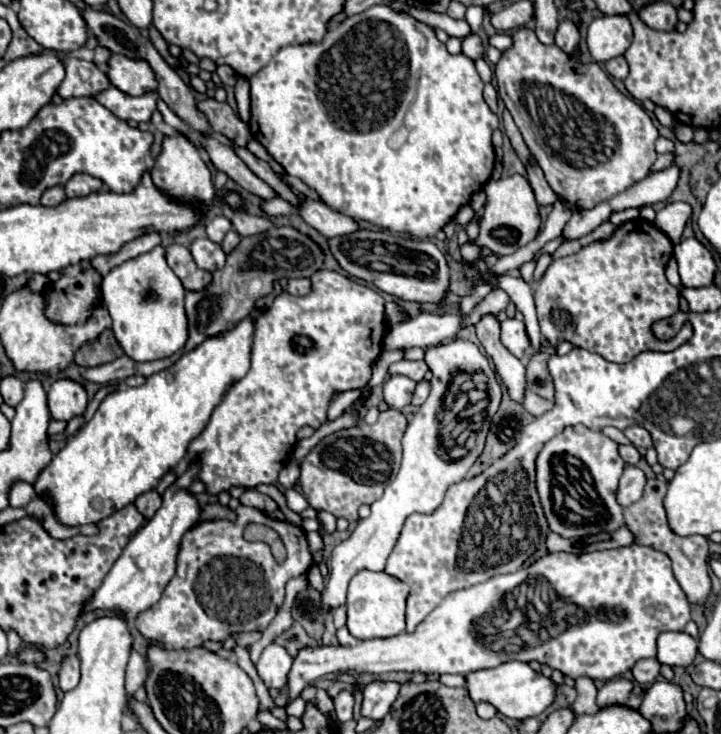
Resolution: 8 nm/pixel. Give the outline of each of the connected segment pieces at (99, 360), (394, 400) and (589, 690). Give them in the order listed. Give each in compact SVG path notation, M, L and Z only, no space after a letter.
M104 330L94 342L88 342L88 344L80 346L80 350L74 354L74 362L78 366L90 368L90 366L100 366L100 364L112 362L122 354L124 352L118 346L112 330Z
M390 376L384 384L384 400L390 408L404 408L412 402L416 382L404 376Z
M580 676L574 680L574 688L578 692L578 698L576 702L572 704L572 710L580 716L580 714L594 714L598 712L600 708L596 706L596 686L594 686L594 680L592 678L586 678L586 676Z

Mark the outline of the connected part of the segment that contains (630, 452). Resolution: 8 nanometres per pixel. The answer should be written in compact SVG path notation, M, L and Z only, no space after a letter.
M632 444L630 446L618 446L618 452L626 464L638 464L638 460L640 460L640 454Z

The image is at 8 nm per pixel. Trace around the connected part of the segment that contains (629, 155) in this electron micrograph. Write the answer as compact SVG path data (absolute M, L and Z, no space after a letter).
M518 28L512 34L512 40L514 46L506 50L496 64L494 74L498 80L498 94L510 110L534 160L544 170L546 182L560 200L576 204L580 210L590 210L652 172L652 164L658 158L654 150L654 142L660 136L658 128L642 106L624 96L610 82L610 76L598 64L582 64L564 54L556 44L544 46L530 28Z

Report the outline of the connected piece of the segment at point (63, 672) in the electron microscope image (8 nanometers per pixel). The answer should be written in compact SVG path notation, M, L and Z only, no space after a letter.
M66 656L62 660L58 678L60 678L60 688L64 692L68 692L68 690L78 686L78 682L80 682L80 662L78 662L76 656Z

